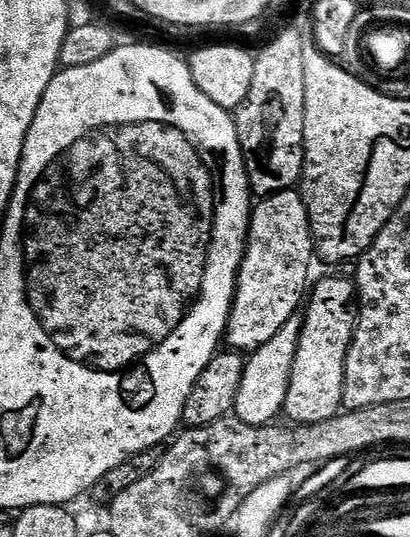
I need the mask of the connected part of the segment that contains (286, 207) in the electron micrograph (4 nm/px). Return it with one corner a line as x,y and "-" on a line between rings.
296,189
262,197
254,205
249,221
249,239
224,341
238,352
252,352
267,344
283,328
284,322
302,309
311,282
309,265
312,262
315,262
315,251
305,199

